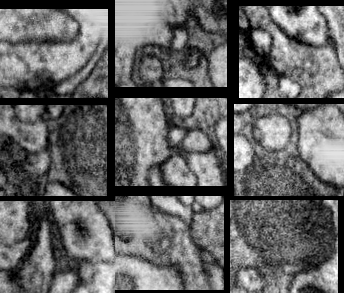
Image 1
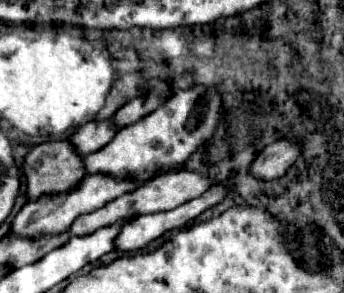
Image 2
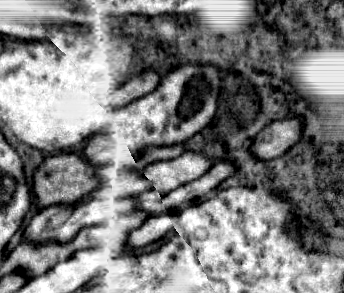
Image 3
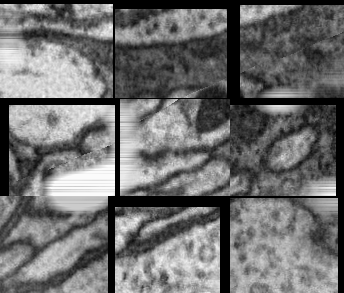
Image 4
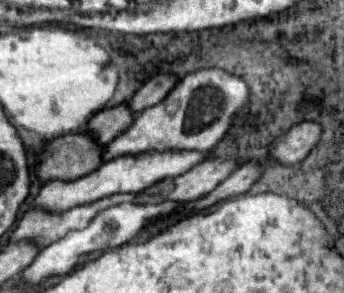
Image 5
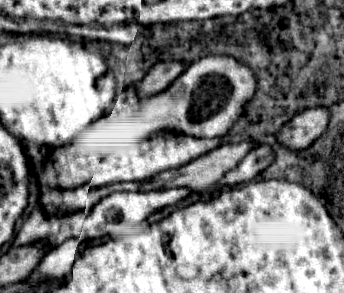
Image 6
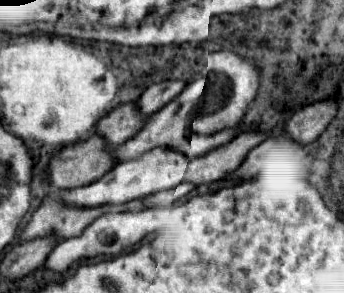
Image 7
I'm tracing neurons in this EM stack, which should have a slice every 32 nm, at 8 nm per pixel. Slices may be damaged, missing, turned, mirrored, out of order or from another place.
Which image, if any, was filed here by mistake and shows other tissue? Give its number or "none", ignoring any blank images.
1

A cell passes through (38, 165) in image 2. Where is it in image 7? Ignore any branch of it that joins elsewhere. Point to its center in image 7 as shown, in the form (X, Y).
(90, 160)

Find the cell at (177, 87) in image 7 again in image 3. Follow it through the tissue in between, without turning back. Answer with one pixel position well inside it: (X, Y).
(137, 88)

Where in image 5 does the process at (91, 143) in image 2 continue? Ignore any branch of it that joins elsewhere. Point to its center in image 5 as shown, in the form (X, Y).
(108, 124)

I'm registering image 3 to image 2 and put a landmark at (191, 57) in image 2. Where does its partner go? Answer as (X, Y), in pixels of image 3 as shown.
(185, 42)

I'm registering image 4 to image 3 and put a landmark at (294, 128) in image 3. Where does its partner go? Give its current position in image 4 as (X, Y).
(301, 144)

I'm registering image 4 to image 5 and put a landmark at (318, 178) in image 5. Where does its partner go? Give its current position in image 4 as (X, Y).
(319, 179)

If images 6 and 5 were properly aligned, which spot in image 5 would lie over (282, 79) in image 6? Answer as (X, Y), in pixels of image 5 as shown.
(279, 89)

